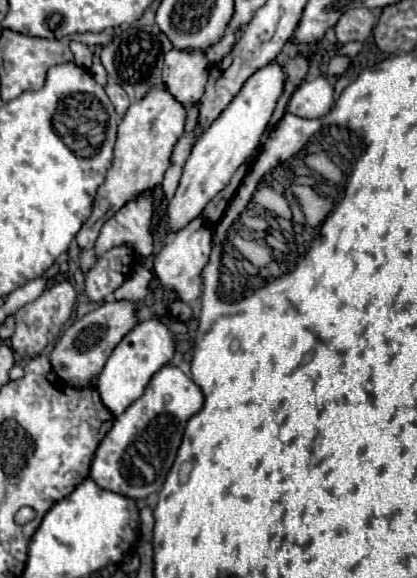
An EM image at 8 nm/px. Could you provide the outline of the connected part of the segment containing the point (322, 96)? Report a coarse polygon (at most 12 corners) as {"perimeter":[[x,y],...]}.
{"perimeter":[[324,76],[302,82],[288,112],[322,118],[334,104]]}

